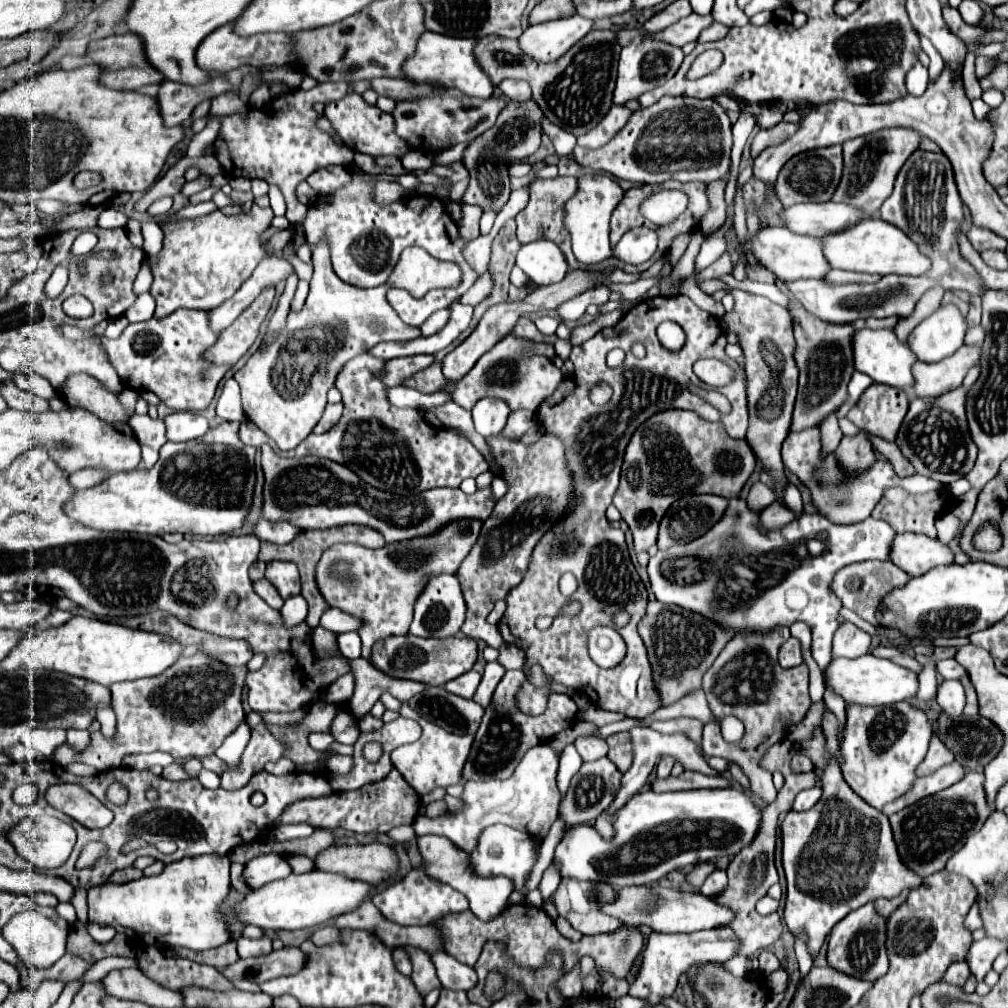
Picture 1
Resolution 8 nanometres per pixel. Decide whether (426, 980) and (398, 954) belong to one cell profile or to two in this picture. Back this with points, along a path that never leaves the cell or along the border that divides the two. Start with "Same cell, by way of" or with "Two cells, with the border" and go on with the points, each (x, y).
Two cells, with the border (402, 947), (404, 948), (404, 950), (406, 950), (406, 954), (408, 954), (408, 956), (410, 957), (410, 962), (412, 962), (411, 977)

